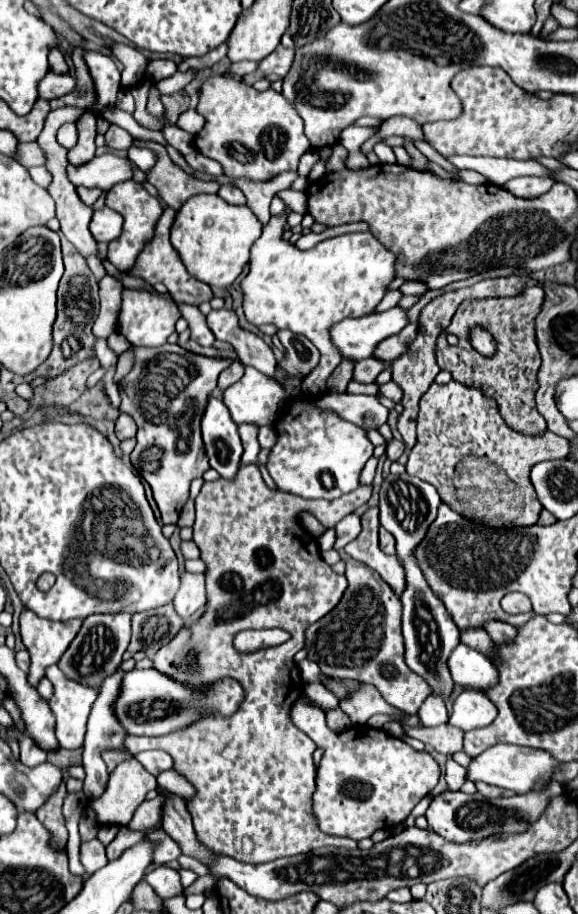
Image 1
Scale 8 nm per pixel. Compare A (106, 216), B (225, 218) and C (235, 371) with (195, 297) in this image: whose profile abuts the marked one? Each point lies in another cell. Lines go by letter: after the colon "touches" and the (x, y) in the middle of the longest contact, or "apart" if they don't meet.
A: apart
B: touches (177, 252)
C: apart

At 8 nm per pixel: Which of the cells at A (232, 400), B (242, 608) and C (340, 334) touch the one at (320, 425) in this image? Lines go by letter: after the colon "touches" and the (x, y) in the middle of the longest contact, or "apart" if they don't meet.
A: touches (281, 411)
B: touches (316, 498)
C: apart

